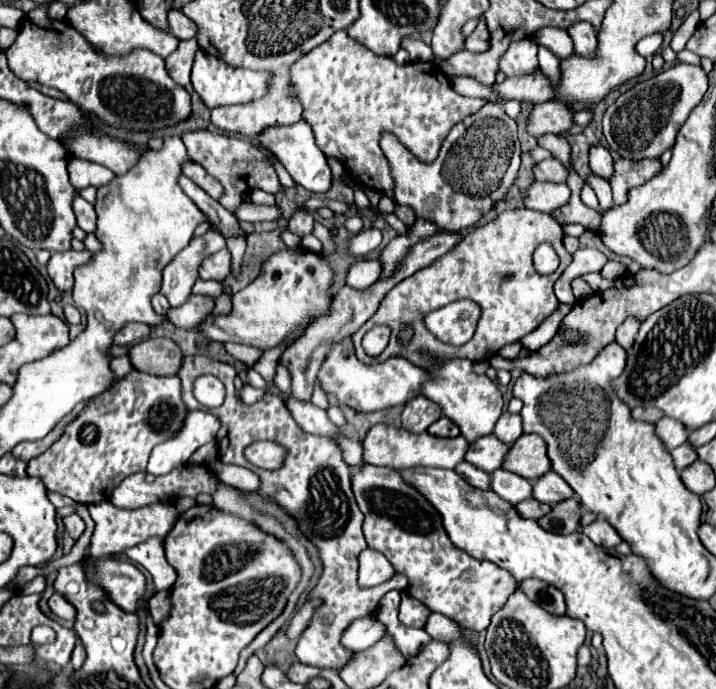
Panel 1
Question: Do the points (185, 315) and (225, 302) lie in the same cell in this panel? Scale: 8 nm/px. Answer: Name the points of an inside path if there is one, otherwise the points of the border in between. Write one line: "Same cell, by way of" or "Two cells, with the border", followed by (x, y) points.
Two cells, with the border (211, 314), (215, 307), (215, 299)

